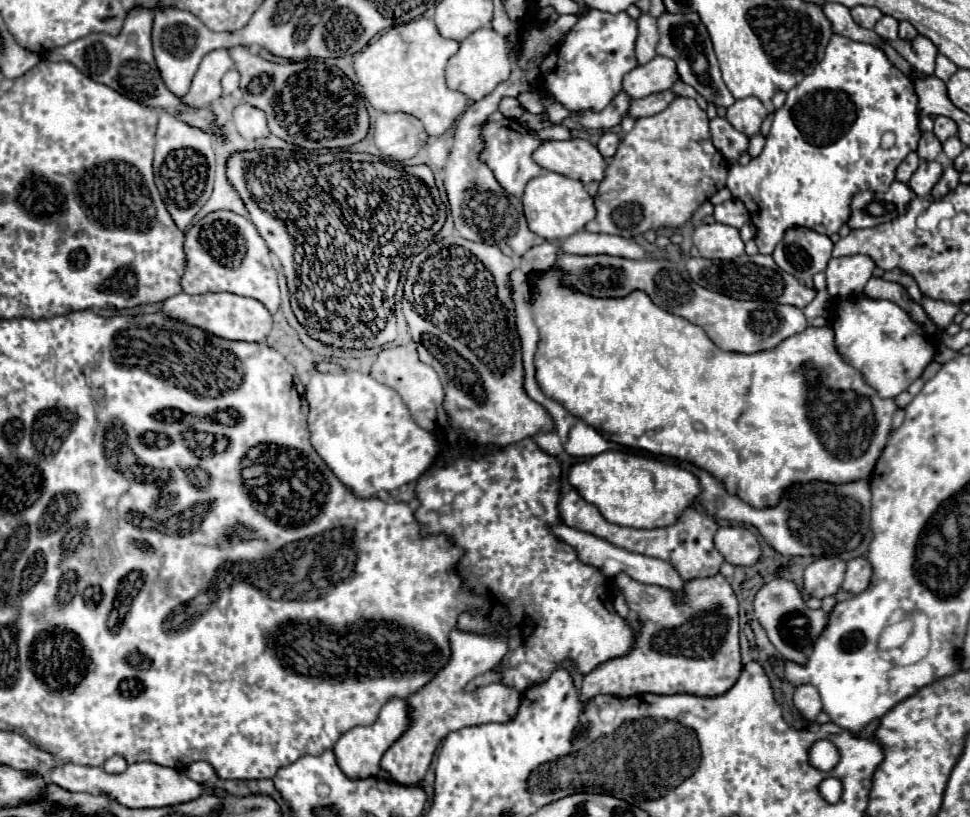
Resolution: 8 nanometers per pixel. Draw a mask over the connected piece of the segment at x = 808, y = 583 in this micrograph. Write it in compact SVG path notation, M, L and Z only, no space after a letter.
M823 557L805 569L805 593L811 597L835 595L841 589L845 575L845 561L841 557Z

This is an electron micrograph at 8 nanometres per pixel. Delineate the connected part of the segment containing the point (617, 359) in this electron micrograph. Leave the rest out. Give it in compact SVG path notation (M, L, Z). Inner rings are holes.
M547 269L545 273L533 275L531 287L533 287L533 303L531 303L533 319L535 325L539 327L539 347L535 353L535 379L541 391L549 399L561 403L571 415L583 419L589 427L595 427L609 441L615 441L629 449L641 449L655 455L667 455L667 457L691 461L693 465L711 471L717 479L723 481L729 493L741 497L753 507L761 509L761 507L775 505L781 499L783 491L793 483L807 483L813 479L821 479L829 483L849 483L869 477L875 467L875 461L879 459L887 443L891 431L891 417L897 405L893 399L881 399L873 387L863 383L861 373L839 357L833 345L833 329L829 325L819 329L807 327L803 333L797 333L781 341L775 349L743 355L743 353L729 353L719 349L701 327L657 307L655 303L651 303L645 291L631 291L631 295L625 295L623 299L595 299L591 295L583 295L581 291L575 291L575 287L571 285L565 285L563 273L559 269Z

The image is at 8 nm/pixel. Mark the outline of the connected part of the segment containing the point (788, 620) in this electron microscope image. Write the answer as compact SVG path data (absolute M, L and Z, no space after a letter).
M781 577L765 583L757 591L755 601L753 601L753 613L755 613L757 621L761 623L761 627L765 629L765 633L767 633L769 641L773 643L773 647L777 649L777 653L789 661L807 661L817 637L821 635L821 631L827 625L827 613L823 609L809 609L803 595L797 589L797 585L793 581L787 581Z

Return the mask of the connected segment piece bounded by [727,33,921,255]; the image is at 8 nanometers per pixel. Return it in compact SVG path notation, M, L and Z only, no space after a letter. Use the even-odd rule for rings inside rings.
M833 33L831 35L831 43L827 45L827 51L825 51L825 57L823 61L815 67L815 71L811 75L807 75L799 85L795 85L791 91L787 91L787 101L781 109L775 111L775 117L773 117L773 123L771 123L771 133L767 135L767 143L763 147L763 153L757 157L757 159L751 159L747 167L741 167L741 165L733 165L729 169L729 179L727 179L727 185L729 185L729 191L735 199L743 201L747 211L751 213L751 221L755 223L757 227L757 237L755 237L755 243L759 247L759 253L765 253L769 255L773 251L773 247L779 243L779 239L783 239L783 233L791 227L807 227L807 229L813 229L817 233L823 233L823 235L833 235L839 231L839 227L847 221L849 217L849 201L855 193L859 191L887 191L889 185L893 183L895 179L895 169L897 165L907 157L907 153L915 151L917 149L917 141L921 137L921 131L919 131L919 115L917 115L917 105L919 105L919 97L915 95L915 89L913 89L913 83L887 59L887 55L883 53L883 49L875 47L875 45L869 45L869 43L861 43L861 41L851 41L843 35L837 35ZM885 131L895 131L897 135L897 141L891 149L883 149L881 147L881 135Z

